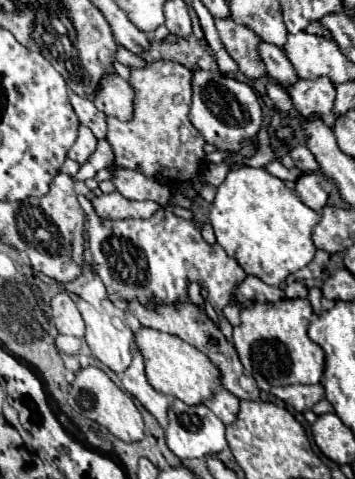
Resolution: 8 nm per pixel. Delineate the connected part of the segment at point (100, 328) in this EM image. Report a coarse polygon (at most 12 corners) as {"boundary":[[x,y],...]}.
{"boundary":[[78,299],[84,339],[114,373],[132,359],[124,309]]}

